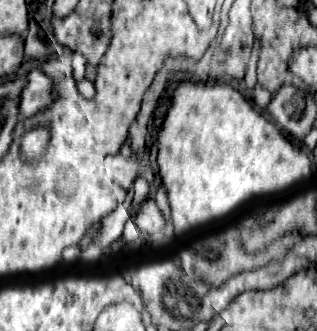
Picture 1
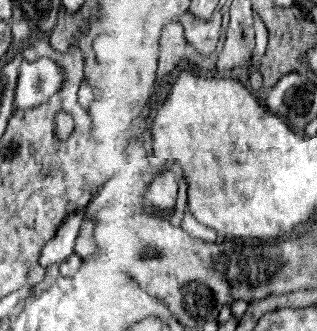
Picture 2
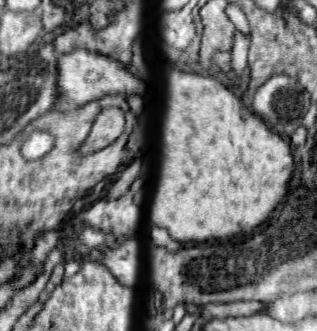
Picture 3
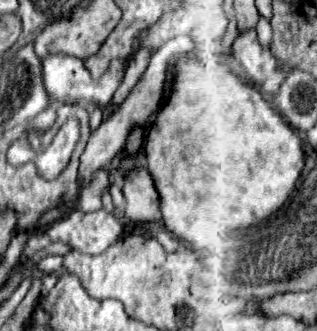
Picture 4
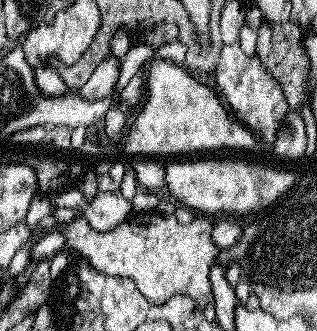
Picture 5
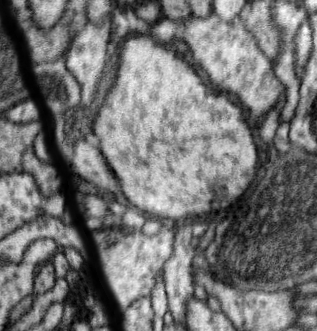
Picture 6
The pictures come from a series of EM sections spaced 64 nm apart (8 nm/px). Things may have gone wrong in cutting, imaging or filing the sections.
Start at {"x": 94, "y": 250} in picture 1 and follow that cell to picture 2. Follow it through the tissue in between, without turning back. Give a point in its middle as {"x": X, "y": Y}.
{"x": 85, "y": 248}

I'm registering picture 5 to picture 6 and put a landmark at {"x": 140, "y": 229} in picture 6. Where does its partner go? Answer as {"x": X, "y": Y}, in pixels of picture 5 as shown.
{"x": 174, "y": 218}

